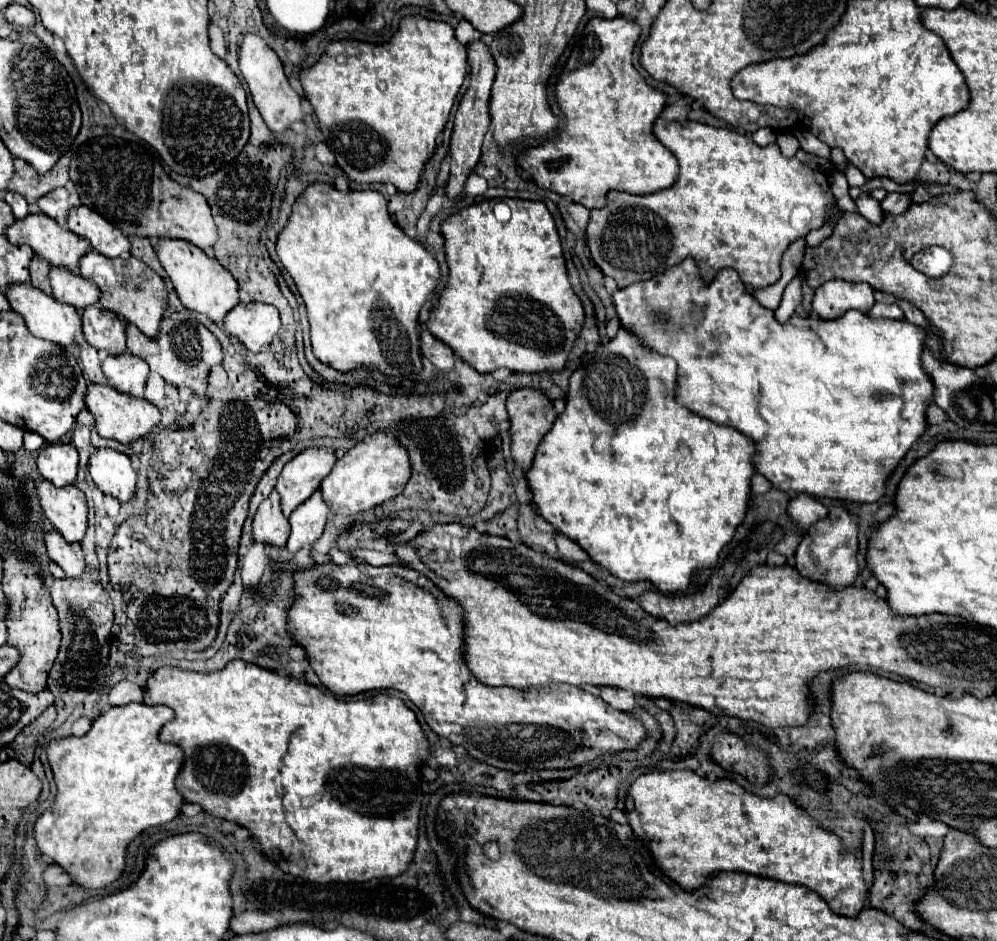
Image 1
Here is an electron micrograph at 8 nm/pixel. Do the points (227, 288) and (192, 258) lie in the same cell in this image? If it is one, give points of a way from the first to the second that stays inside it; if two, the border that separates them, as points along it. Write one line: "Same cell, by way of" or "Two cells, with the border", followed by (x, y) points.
Same cell, by way of (210, 273)

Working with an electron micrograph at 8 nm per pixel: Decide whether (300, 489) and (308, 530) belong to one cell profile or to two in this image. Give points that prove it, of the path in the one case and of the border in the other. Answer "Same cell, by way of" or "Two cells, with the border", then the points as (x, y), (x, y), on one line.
Two cells, with the border (289, 517), (300, 504), (303, 504), (316, 490), (320, 489)

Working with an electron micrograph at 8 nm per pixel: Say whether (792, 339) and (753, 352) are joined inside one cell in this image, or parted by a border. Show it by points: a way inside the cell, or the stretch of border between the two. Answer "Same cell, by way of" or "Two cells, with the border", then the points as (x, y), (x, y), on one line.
Same cell, by way of (779, 341)

